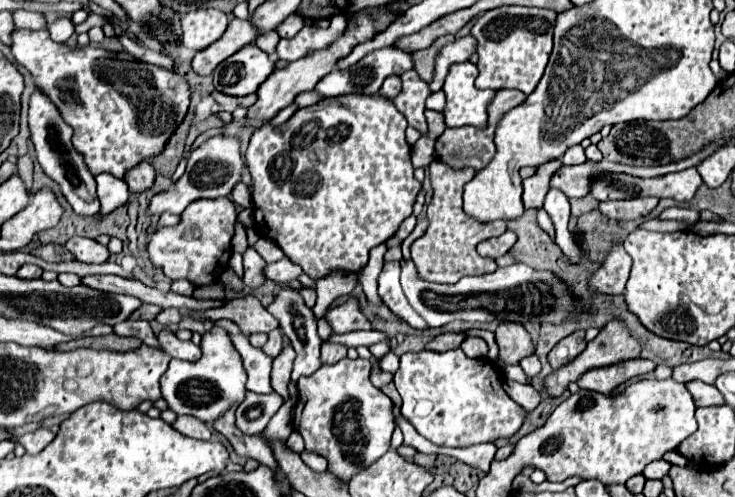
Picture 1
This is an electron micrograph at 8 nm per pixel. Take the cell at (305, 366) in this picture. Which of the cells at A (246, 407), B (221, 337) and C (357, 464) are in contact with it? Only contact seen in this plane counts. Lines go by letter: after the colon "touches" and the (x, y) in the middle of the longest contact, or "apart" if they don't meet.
A: apart
B: apart
C: touches (311, 374)

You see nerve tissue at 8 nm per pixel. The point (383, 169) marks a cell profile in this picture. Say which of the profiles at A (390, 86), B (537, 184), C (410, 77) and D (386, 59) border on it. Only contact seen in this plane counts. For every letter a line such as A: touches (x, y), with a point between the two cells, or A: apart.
A: touches (385, 97)
B: apart
C: touches (400, 112)
D: touches (351, 94)

